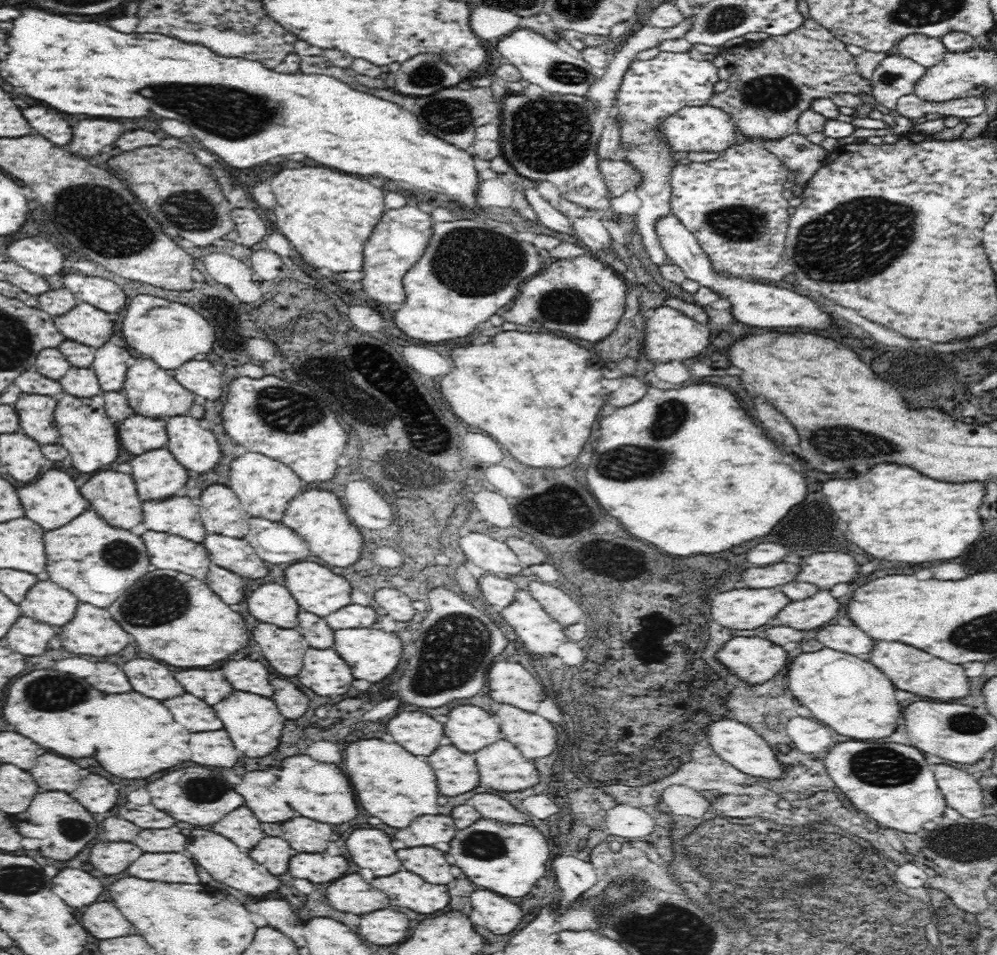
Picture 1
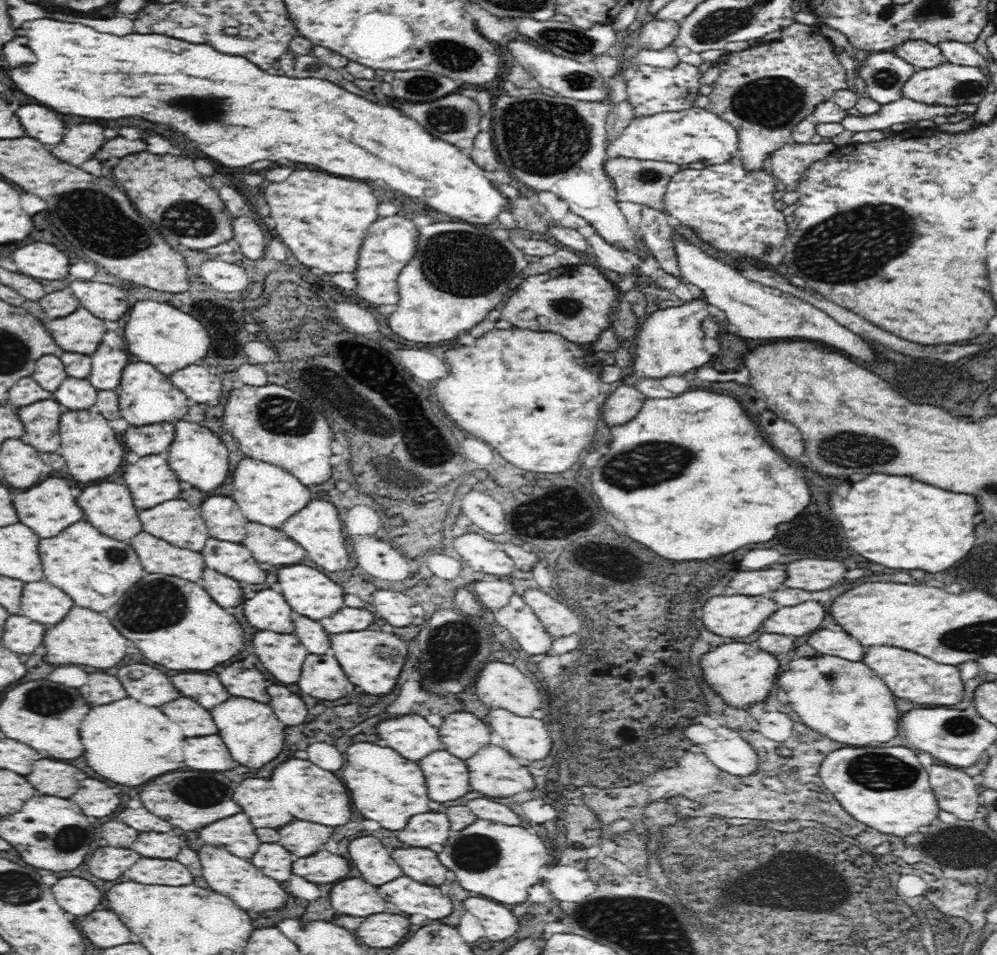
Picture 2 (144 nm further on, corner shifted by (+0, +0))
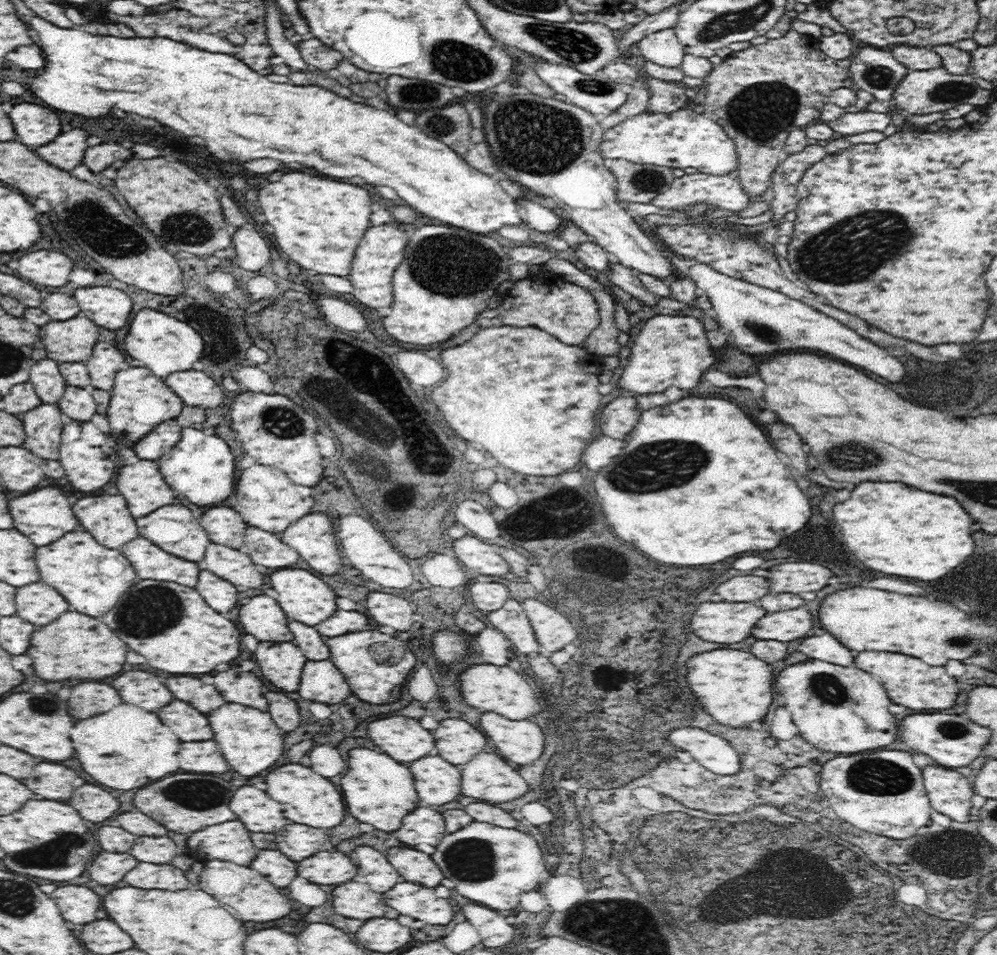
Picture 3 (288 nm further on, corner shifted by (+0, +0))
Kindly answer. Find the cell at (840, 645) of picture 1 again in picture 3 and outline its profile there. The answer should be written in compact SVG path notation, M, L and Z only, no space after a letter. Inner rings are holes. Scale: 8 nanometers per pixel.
M812 636L812 638L802 638L798 648L802 654L808 656L808 660L824 660L830 664L838 664L838 666L850 666L854 662L856 652L846 650L842 644L838 644L838 640L834 640L834 636Z

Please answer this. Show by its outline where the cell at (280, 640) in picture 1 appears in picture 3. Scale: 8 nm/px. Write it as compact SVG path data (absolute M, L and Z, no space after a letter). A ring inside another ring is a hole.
M294 642L260 644L254 656L266 680L270 680L278 690L286 694L298 694L302 672L308 662L300 646L296 646Z

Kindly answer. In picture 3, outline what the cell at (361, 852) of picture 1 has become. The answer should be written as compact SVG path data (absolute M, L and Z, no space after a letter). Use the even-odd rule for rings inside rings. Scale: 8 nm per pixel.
M358 846L350 858L358 868L354 880L366 882L374 892L388 892L394 884L404 882L404 878L390 866L390 862L370 846Z

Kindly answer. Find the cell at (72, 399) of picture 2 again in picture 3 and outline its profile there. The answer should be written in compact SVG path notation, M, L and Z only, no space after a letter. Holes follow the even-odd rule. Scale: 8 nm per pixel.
M66 386L66 394L60 398L60 402L56 404L66 416L70 416L72 420L80 420L80 422L88 422L92 420L92 416L98 412L98 404L92 398L92 390L82 390L82 388L74 388L74 386Z

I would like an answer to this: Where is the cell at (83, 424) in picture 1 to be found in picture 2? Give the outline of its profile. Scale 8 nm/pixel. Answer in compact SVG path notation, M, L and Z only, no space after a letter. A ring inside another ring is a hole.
M68 410L60 416L60 450L58 456L66 460L70 470L70 480L78 480L82 484L100 484L104 478L112 476L120 466L124 466L126 446L120 438L114 436L108 418L90 410Z

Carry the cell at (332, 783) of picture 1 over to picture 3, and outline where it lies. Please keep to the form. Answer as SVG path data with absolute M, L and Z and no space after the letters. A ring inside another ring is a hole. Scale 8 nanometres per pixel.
M300 764L280 766L266 776L266 782L268 782L270 796L274 796L278 804L282 804L282 812L286 812L286 820L290 822L306 824L312 828L334 828L344 820L346 808L338 788L330 780L322 778L320 774L312 772L306 766L300 766Z

